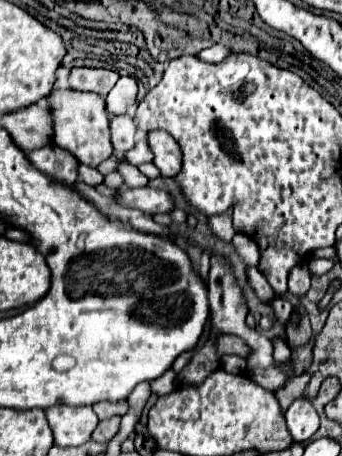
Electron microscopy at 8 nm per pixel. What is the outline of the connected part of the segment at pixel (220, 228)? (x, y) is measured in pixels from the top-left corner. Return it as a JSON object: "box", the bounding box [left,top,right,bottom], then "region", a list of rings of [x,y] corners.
{"box":[209,209,235,241],"region":[[[231,209],[225,211],[223,215],[215,215],[209,219],[209,225],[213,229],[213,233],[223,239],[223,241],[231,241],[233,235],[235,235],[235,229],[233,229],[233,223],[231,223]]]}

